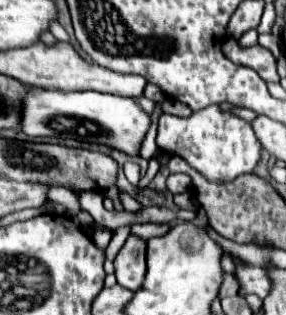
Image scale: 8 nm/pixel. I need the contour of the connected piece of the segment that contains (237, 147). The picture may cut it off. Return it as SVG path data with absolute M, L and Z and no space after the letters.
M207 106L199 112L193 112L189 118L161 114L157 146L167 154L185 158L211 182L229 182L251 172L261 154L261 142L257 140L251 124L233 116L231 112L221 112L219 106Z

